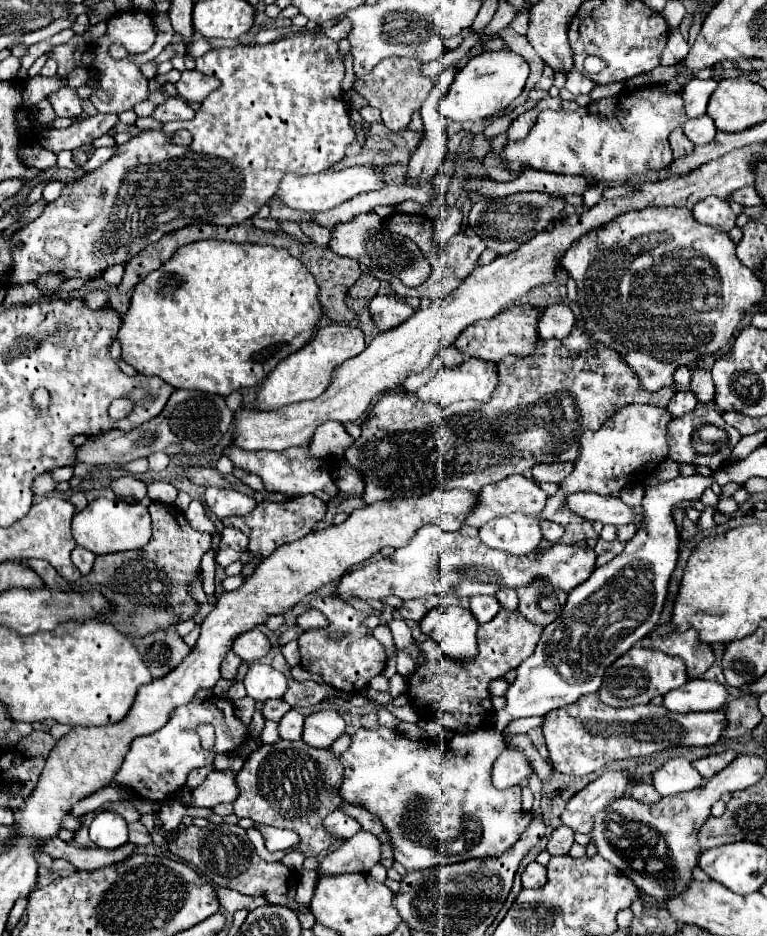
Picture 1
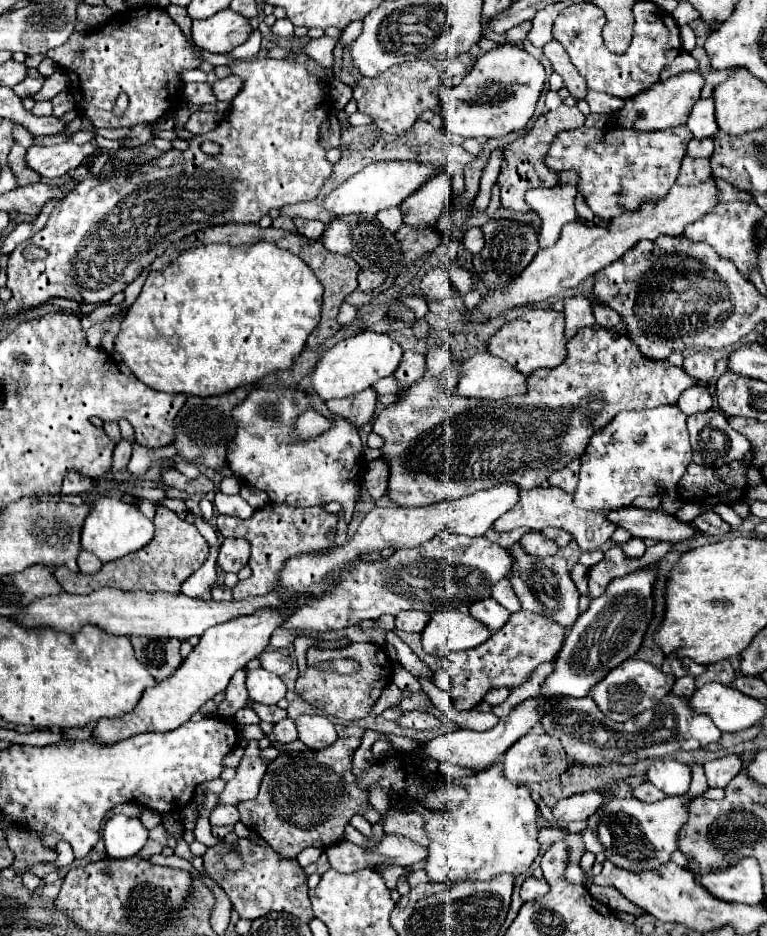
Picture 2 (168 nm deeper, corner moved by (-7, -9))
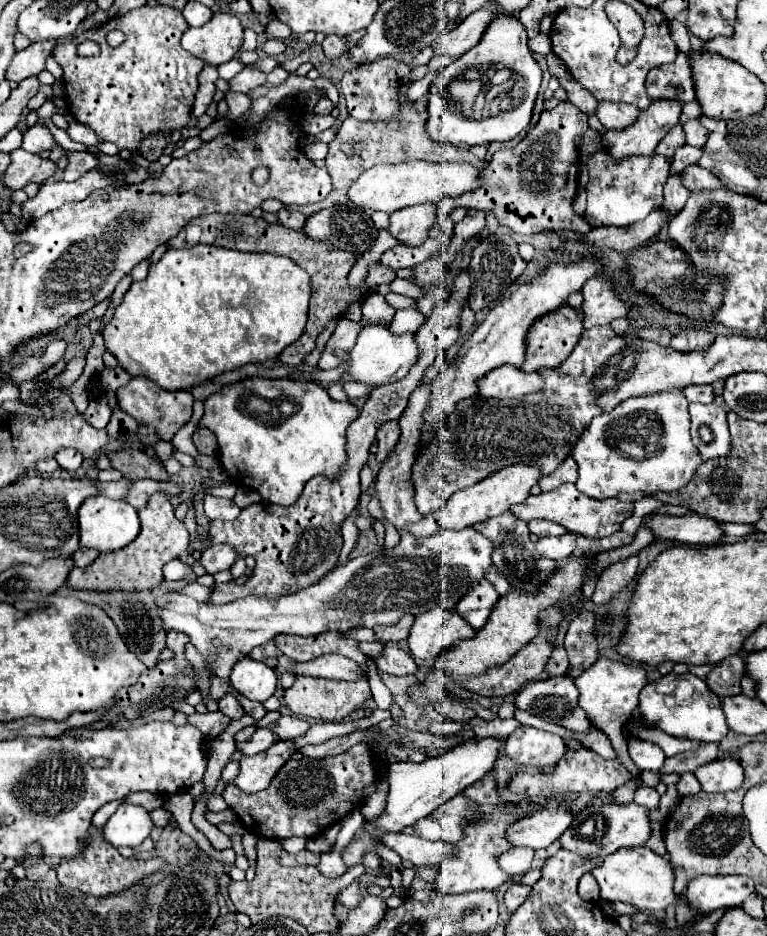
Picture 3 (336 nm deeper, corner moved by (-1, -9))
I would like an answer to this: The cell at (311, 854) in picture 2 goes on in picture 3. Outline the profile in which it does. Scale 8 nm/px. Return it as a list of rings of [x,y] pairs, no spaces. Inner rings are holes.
[[[291,837],[291,839],[283,839],[283,841],[279,841],[279,843],[281,843],[281,847],[283,847],[287,853],[299,853],[299,851],[305,849],[305,841],[307,841],[307,839],[303,839],[303,837]]]

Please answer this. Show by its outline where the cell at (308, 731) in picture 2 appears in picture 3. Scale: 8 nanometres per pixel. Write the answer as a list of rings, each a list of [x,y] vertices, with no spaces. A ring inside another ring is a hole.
[[[279,717],[275,723],[269,723],[267,729],[275,731],[275,735],[279,739],[297,739],[297,737],[303,737],[309,729],[309,723],[299,719],[299,717]]]

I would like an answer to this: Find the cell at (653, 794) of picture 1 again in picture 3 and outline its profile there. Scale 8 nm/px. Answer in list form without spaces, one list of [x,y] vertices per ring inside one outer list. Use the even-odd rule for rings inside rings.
[[[641,785],[639,789],[637,789],[637,793],[635,793],[635,803],[637,805],[643,805],[643,807],[647,807],[647,809],[657,809],[659,807],[659,793],[653,789],[653,787],[645,787],[645,785]]]

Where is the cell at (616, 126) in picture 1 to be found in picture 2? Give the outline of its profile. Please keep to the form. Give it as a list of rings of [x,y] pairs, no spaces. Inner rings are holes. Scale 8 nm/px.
[[[681,125],[665,131],[625,131],[617,129],[569,129],[559,131],[545,157],[551,171],[575,171],[579,175],[577,191],[583,193],[591,211],[599,217],[613,219],[625,211],[635,211],[641,203],[663,197],[677,181],[685,147],[691,131]]]

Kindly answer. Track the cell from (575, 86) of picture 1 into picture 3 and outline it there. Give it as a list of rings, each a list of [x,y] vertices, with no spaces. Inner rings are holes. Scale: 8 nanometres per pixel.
[[[599,103],[597,117],[607,129],[623,129],[629,127],[641,113],[639,107],[631,107],[627,103]]]

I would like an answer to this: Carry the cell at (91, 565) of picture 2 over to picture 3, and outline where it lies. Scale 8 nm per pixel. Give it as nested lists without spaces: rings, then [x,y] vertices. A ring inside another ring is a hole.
[[[79,547],[79,549],[73,553],[73,561],[75,561],[77,567],[87,567],[87,565],[91,565],[97,557],[99,557],[99,551],[87,549],[87,547],[85,547],[85,549]]]

